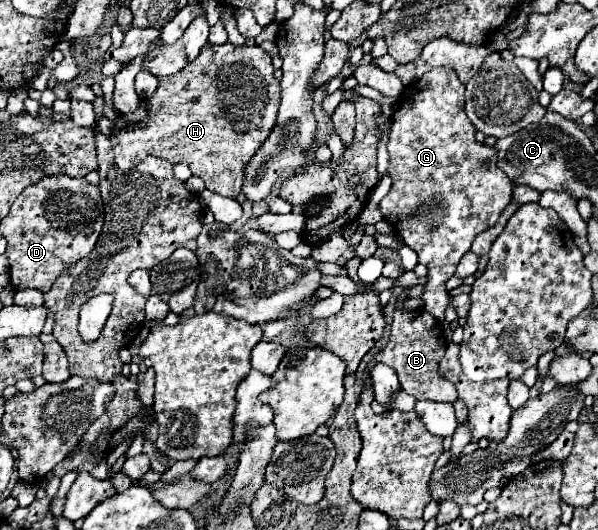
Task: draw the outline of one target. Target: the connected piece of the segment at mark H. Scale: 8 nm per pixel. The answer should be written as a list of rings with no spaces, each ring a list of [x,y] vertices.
[[[230,42],[222,46],[206,44],[200,56],[190,62],[184,70],[174,76],[160,78],[160,88],[148,100],[142,100],[138,112],[120,114],[114,122],[114,132],[110,136],[114,162],[122,170],[130,170],[140,164],[146,156],[158,156],[170,164],[184,162],[190,166],[192,174],[202,178],[210,192],[238,198],[242,194],[242,180],[250,156],[266,142],[274,128],[280,106],[280,82],[274,78],[272,58],[260,46],[234,46]]]

